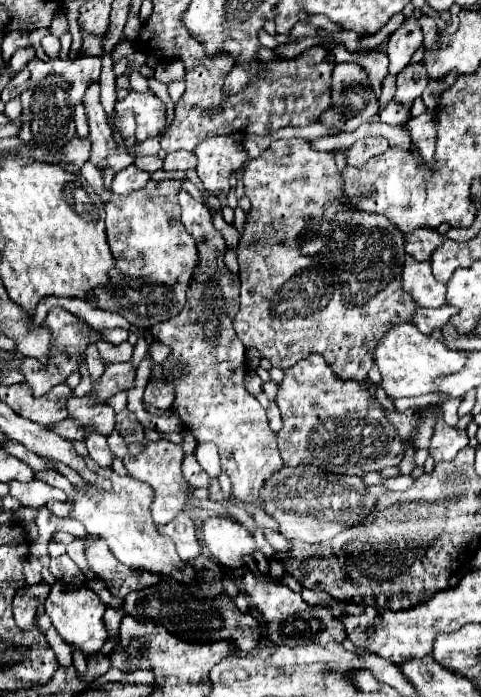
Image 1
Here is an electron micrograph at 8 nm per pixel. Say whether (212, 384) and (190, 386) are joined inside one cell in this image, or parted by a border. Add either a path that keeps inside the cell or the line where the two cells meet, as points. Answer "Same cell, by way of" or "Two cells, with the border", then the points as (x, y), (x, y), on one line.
Same cell, by way of (201, 381)

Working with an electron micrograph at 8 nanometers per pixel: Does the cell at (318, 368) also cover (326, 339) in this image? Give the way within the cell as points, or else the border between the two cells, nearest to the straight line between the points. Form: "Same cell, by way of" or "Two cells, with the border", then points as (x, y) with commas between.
Two cells, with the border (284, 370), (289, 369), (292, 365), (309, 357), (311, 354), (319, 354), (333, 369), (336, 377), (344, 381), (356, 381)

